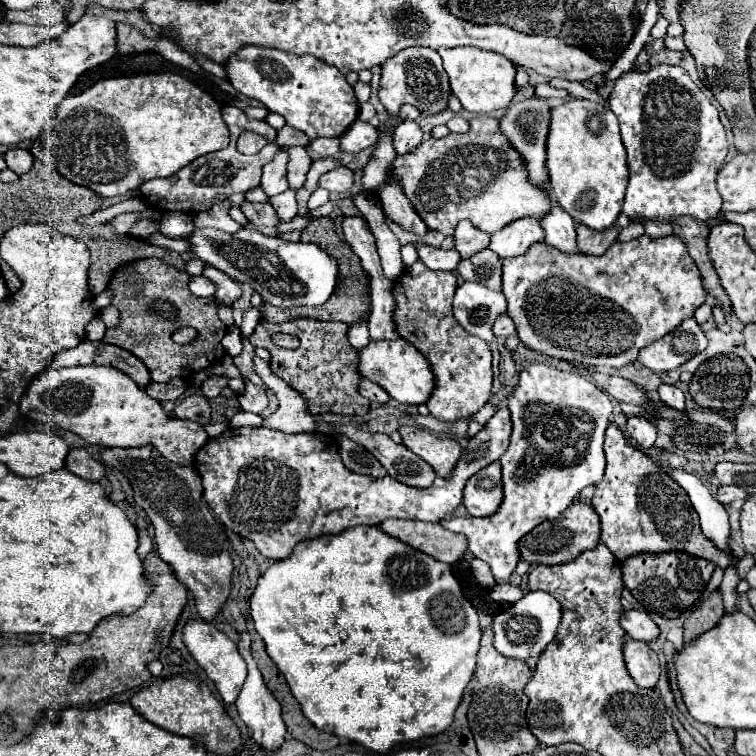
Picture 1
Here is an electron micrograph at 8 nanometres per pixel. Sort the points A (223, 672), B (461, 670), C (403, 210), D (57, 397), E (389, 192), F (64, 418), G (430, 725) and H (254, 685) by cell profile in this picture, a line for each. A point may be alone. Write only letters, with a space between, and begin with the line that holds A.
A
B G
C E
D F
H

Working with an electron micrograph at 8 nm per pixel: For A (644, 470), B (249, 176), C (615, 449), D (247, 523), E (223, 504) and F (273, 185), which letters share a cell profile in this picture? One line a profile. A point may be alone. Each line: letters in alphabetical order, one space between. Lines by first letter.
A C
B
D E
F

